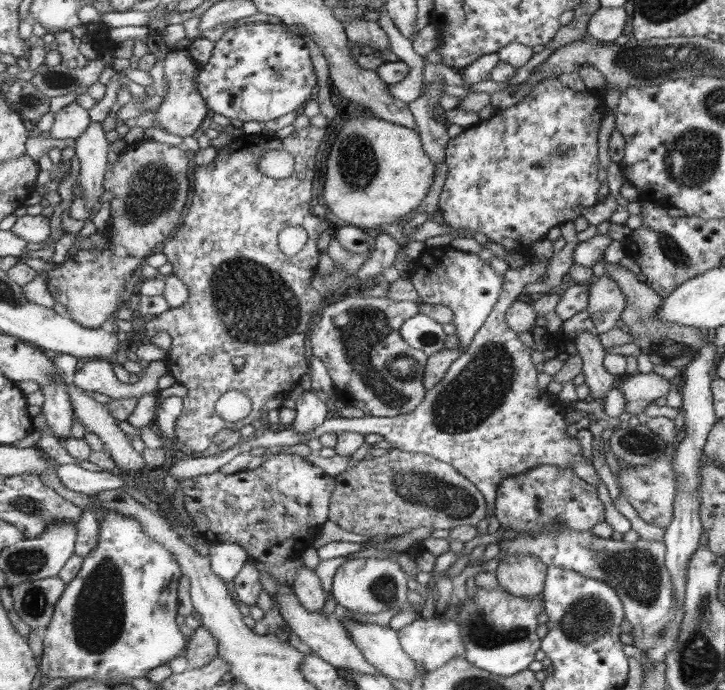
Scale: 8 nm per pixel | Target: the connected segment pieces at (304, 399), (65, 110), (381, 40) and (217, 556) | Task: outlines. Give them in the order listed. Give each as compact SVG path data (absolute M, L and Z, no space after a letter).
M313 390L304 391L296 399L296 416L290 425L299 434L311 434L328 418L326 404L316 396Z
M73 102L55 112L55 120L48 136L54 138L78 138L90 125L88 111Z
M357 18L344 24L344 28L347 37L354 43L371 46L382 53L388 52L391 48L388 35L378 22Z
M211 543L211 566L224 582L230 582L247 563L249 554L238 544Z

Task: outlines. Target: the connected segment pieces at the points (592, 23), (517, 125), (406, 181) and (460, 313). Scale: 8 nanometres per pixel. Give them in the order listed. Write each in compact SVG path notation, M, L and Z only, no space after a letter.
M600 7L591 17L587 24L587 33L602 44L611 44L616 40L628 20L628 12L622 8Z
M550 77L538 83L530 93L512 107L498 109L494 115L486 120L481 121L478 125L470 128L464 128L463 132L452 137L445 148L445 162L448 166L448 175L445 180L443 189L439 195L440 210L445 222L453 231L471 230L484 234L489 242L500 244L504 250L509 252L528 253L531 246L538 240L544 239L546 232L554 226L560 226L564 222L574 222L584 210L592 208L598 204L598 133L600 133L600 124L602 123L602 100L596 96L584 96L584 92L570 90L560 83L557 77Z
M376 116L350 118L338 132L326 162L326 181L322 198L330 217L338 224L352 225L361 229L378 230L381 224L392 224L410 212L414 212L434 182L435 162L421 143L421 135L409 127L387 122Z
M450 244L437 247L426 246L421 255L412 261L414 268L407 275L412 277L411 283L418 291L420 302L447 306L453 312L453 324L458 326L458 341L460 341L458 350L462 352L462 349L468 349L489 318L489 314L493 312L494 305L497 304L501 290L504 288L504 276L495 273L488 265L488 260L483 260L478 254L455 249Z

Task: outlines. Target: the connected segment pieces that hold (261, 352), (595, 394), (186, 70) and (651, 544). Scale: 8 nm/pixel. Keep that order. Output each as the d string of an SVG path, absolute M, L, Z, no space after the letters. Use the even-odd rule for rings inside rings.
M308 126L283 139L261 134L243 135L227 142L217 149L212 163L195 168L194 194L191 195L185 220L174 238L167 240L163 246L162 252L173 266L172 274L184 281L189 288L189 297L178 309L171 308L146 322L144 335L149 340L158 332L166 332L172 337L168 358L164 360L167 374L188 389L183 398L182 413L175 422L175 433L195 453L206 450L221 430L229 428L239 431L254 420L262 419L266 400L282 396L282 392L292 391L300 376L308 374L308 360L304 350L306 332L308 322L314 316L314 310L320 308L323 297L312 285L320 254L316 240L328 226L335 226L310 212L316 154L324 136L325 128ZM271 150L286 150L295 158L295 170L288 178L272 178L260 172L259 158ZM287 226L301 226L308 233L307 243L294 256L286 256L279 247L278 235ZM238 357L244 359L242 368L237 368L232 362L232 358ZM230 390L242 392L250 398L253 404L250 416L236 422L226 422L216 413L216 402Z
M578 332L578 336L572 340L576 350L582 358L582 373L584 384L590 389L590 396L594 401L603 401L607 392L617 388L618 376L610 375L603 366L603 359L607 350L602 346L599 336L592 332Z
M185 49L165 50L165 55L164 74L169 87L163 98L163 103L154 112L157 118L154 122L154 128L160 128L164 132L182 137L192 136L198 130L198 126L204 122L204 118L208 116L209 107L206 106L207 102L197 89L198 61Z
M557 530L547 531L538 538L522 537L510 543L509 556L526 554L537 556L547 566L560 566L568 570L578 571L590 578L601 579L607 582L621 597L624 604L625 620L628 624L628 632L633 634L633 645L645 652L651 661L664 661L670 649L677 644L680 638L681 622L684 620L684 606L678 605L676 591L674 591L673 579L670 578L669 569L665 565L666 546L662 541L637 541L626 542L623 539L614 540L596 537L591 530Z

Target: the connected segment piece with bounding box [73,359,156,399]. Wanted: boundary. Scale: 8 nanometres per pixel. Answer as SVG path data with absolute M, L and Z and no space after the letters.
M100 359L82 361L78 372L73 375L73 382L75 386L90 394L100 393L112 399L142 399L142 396L152 394L152 390L156 391L156 380L152 380L148 374L140 376L135 384L128 385L117 378L112 362Z

